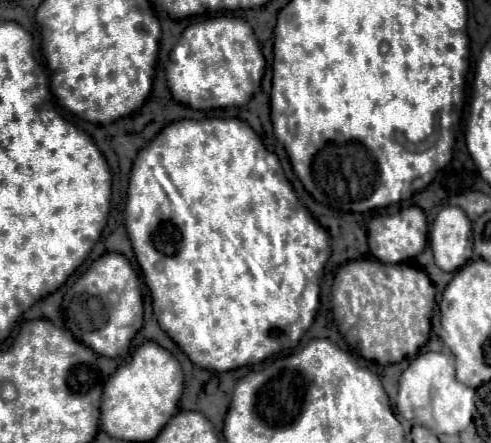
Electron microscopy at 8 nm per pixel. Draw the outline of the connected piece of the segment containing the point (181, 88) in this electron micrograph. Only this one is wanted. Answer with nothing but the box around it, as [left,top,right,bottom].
[167,18,265,110]

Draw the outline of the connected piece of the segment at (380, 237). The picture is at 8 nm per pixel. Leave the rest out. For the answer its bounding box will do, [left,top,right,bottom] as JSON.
[369,206,427,264]

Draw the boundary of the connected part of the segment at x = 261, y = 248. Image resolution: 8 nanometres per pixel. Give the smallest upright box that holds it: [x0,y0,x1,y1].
[125,118,331,372]

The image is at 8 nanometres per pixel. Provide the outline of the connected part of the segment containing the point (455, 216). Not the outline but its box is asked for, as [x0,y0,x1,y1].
[429,206,473,272]

